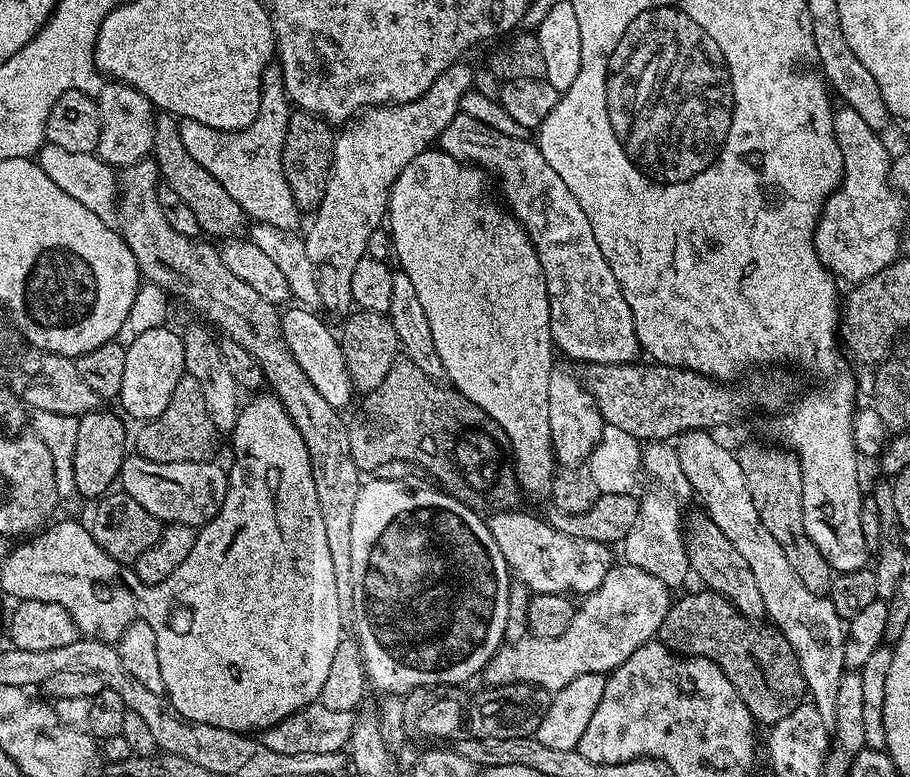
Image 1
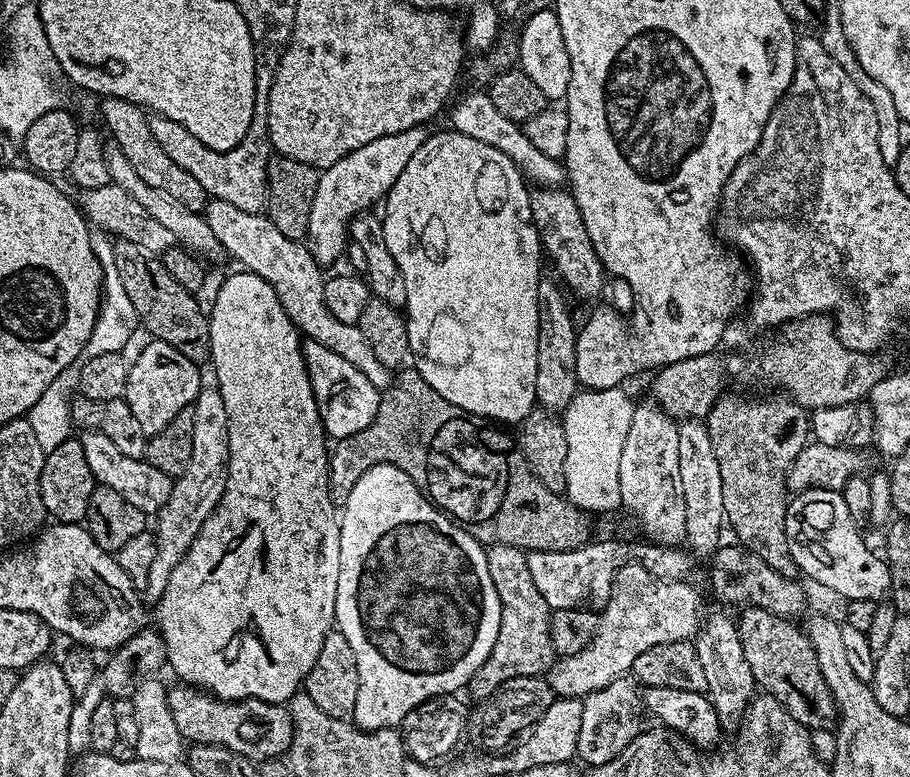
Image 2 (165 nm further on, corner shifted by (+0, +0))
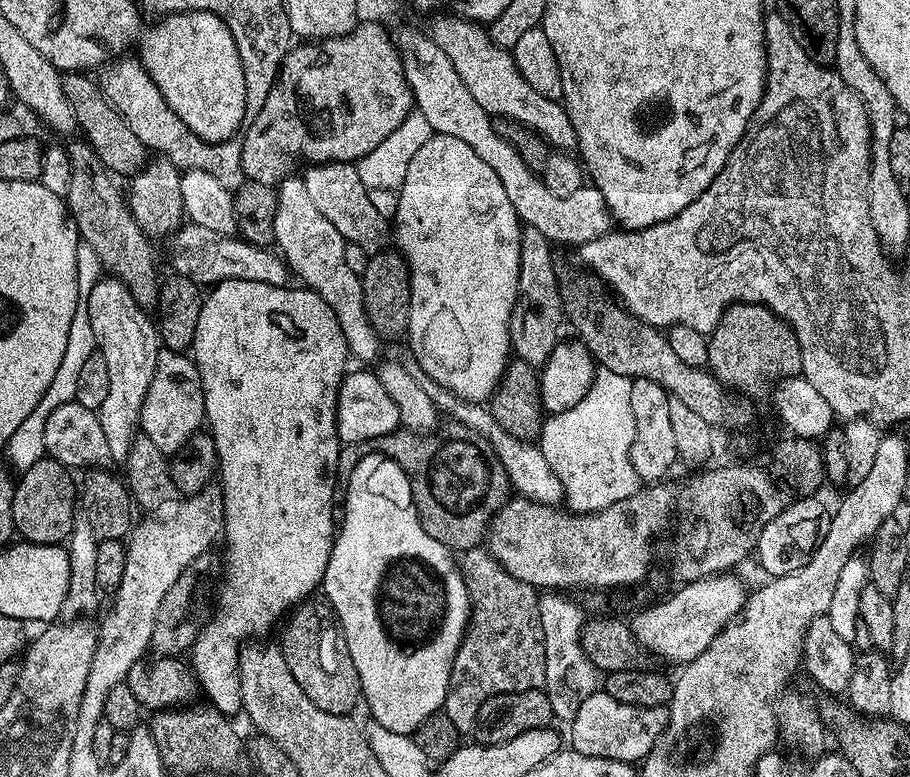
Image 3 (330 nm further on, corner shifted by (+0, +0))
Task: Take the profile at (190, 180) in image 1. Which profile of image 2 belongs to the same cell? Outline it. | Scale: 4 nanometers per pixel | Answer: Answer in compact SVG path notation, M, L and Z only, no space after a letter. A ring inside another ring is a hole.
M113 96L103 97L99 102L101 103L100 116L104 119L104 124L113 138L116 139L113 140L115 147L120 149L126 162L130 162L130 166L134 166L134 174L138 174L138 178L142 178L142 182L146 182L146 186L154 186L157 190L164 191L165 194L171 194L174 202L182 202L182 206L186 206L186 210L203 213L210 201L208 192L202 190L198 178L193 178L187 170L182 170L182 166L176 165L164 153L162 145L150 131L149 115L145 109L138 104L131 104L128 100Z

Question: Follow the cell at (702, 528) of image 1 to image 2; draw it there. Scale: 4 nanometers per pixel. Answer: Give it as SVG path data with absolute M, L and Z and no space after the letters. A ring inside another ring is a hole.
M745 607L738 616L738 627L742 638L742 654L746 654L746 663L750 666L750 674L754 674L756 687L765 696L772 696L779 704L802 722L810 730L831 729L838 717L834 694L830 694L830 686L826 686L826 678L822 678L822 670L818 667L818 656L814 654L814 646L810 642L803 627L800 628L789 617L776 616L770 610Z

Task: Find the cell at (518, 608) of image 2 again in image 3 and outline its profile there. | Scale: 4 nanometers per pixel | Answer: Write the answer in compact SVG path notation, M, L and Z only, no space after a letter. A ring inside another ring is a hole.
M484 546L466 550L458 563L468 583L473 613L460 655L452 667L442 712L462 734L468 734L486 698L518 690L543 689L546 646L537 589L506 571Z

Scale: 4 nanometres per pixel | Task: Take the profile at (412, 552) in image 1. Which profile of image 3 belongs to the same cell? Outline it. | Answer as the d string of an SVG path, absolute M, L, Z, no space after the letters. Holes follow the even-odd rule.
M369 452L354 466L354 470L347 473L348 493L342 496L342 512L344 520L339 521L336 539L332 542L330 562L326 566L326 574L322 585L323 595L336 614L337 621L344 631L346 644L349 646L350 656L354 660L354 667L358 670L363 703L368 703L372 711L371 719L377 724L386 726L386 730L394 730L394 734L412 736L426 722L426 718L437 715L443 709L444 699L450 686L452 667L456 665L456 657L460 655L460 646L464 643L465 635L470 627L472 611L472 597L468 590L468 583L464 581L464 573L460 571L457 557L451 548L442 546L438 538L430 538L420 521L416 503L412 497L412 487L408 475L402 470L398 462L379 452Z

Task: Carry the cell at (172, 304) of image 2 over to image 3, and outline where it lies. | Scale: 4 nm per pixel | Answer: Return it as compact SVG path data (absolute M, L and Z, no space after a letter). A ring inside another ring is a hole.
M87 141L67 145L71 166L70 186L64 197L69 215L76 224L83 243L94 246L101 265L112 270L111 275L119 278L133 294L135 301L150 308L159 299L159 279L152 266L151 239L145 235L128 208L127 197L114 182L113 173L97 158L97 154Z

